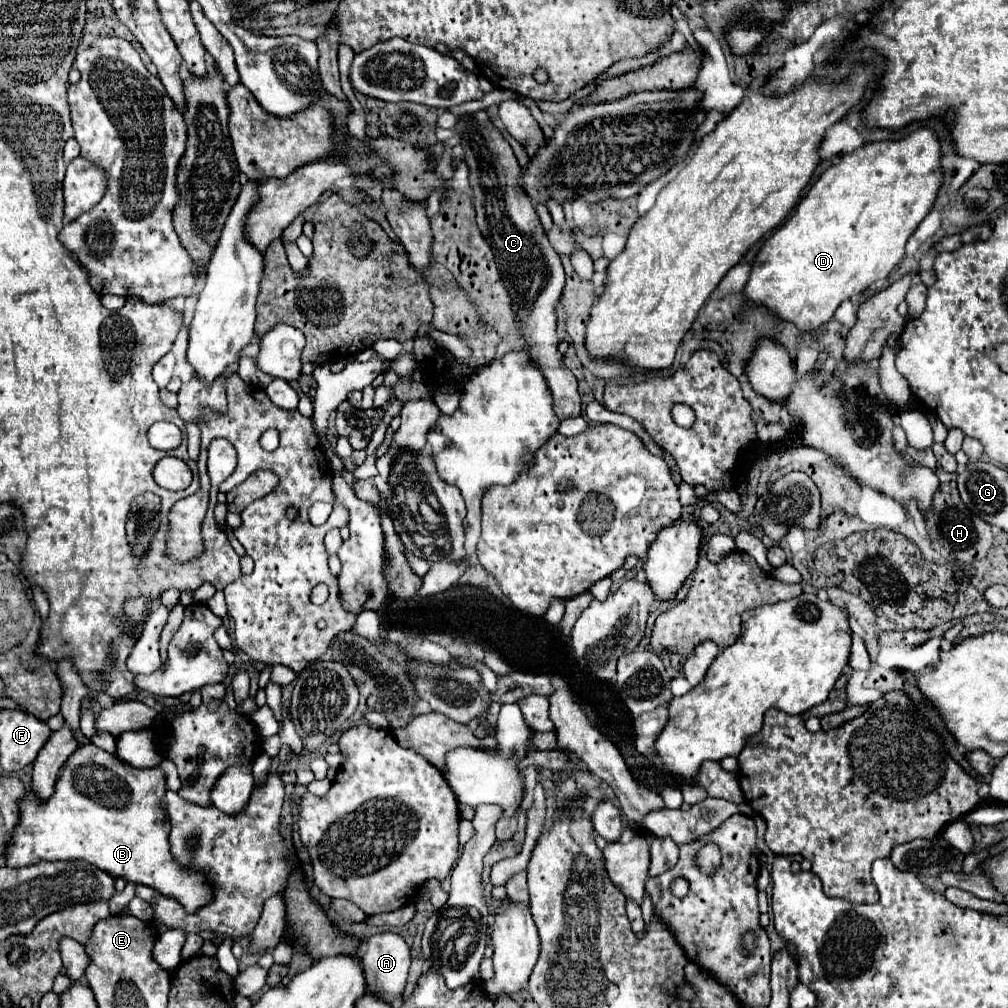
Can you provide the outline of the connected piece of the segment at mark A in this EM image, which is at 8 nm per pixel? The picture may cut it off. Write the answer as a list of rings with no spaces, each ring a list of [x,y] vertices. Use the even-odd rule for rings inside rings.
[[[385,931],[369,937],[363,969],[371,993],[391,1003],[405,989],[409,963],[409,945],[401,935]]]

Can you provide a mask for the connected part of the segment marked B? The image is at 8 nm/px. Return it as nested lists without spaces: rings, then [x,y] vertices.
[[[91,743],[79,747],[65,761],[55,785],[55,793],[47,803],[41,803],[33,793],[27,793],[21,801],[21,819],[13,833],[13,843],[7,849],[9,853],[5,863],[7,867],[27,867],[41,859],[83,859],[109,873],[111,877],[123,877],[127,883],[141,883],[145,887],[151,887],[157,893],[179,901],[187,913],[195,913],[197,909],[213,901],[215,891],[201,869],[179,867],[179,863],[173,859],[169,847],[171,823],[165,811],[165,791],[165,773],[159,767],[135,769],[117,761],[115,755]]]

